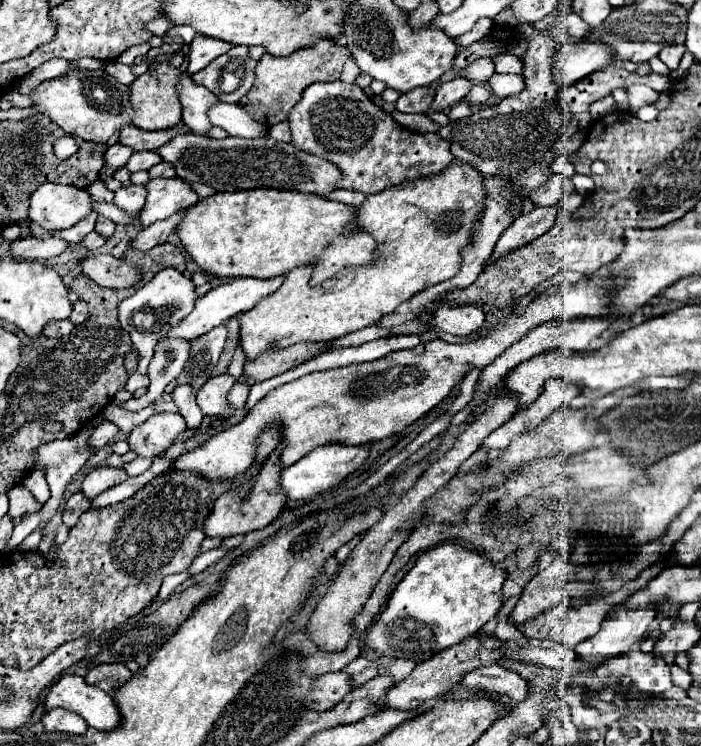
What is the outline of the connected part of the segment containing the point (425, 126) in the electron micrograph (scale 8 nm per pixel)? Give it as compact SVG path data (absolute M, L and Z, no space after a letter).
M392 110L392 118L402 124L408 130L416 130L416 132L436 132L440 128L440 124L436 124L432 118L428 118L426 114L402 114L398 110Z

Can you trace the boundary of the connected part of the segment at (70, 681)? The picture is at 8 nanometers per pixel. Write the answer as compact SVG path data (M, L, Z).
M64 674L50 686L44 700L44 710L48 712L56 706L82 716L88 726L96 730L112 730L120 722L120 714L112 696L98 686L86 684L82 676Z

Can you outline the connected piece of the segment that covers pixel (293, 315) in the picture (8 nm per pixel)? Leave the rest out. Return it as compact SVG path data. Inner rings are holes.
M460 160L448 164L448 168L436 176L400 182L400 186L396 184L378 194L370 194L358 210L356 224L362 226L366 232L372 232L378 244L378 258L386 260L378 260L376 264L366 268L344 268L336 278L330 278L318 286L308 284L312 274L310 266L294 268L292 272L288 272L282 286L274 294L260 300L240 318L240 344L246 358L256 360L260 354L272 352L274 348L282 350L298 342L330 342L354 330L362 330L376 324L382 316L392 314L416 292L452 278L456 272L460 272L460 252L472 242L476 220L480 220L484 204L486 188L480 172L476 172L472 164L464 164Z

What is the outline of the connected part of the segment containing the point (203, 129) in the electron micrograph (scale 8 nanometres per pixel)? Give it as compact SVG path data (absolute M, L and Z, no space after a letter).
M186 62L182 80L178 84L178 94L182 102L182 122L190 128L192 134L206 136L212 127L208 118L208 108L212 108L212 104L218 104L220 100L204 86L192 82L192 78L186 74Z

